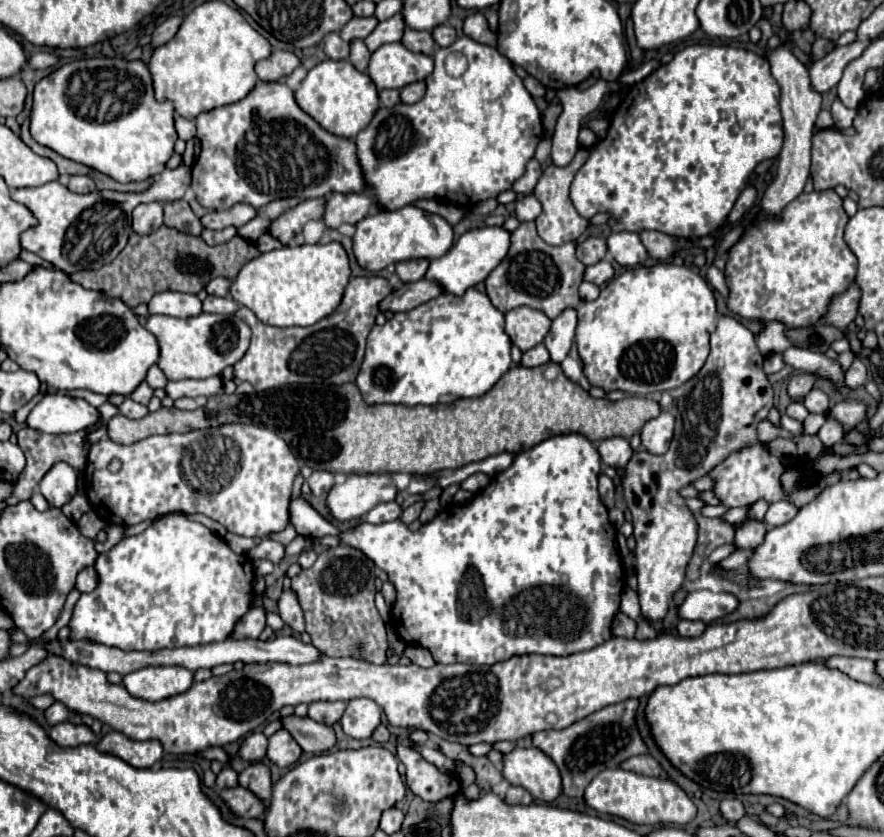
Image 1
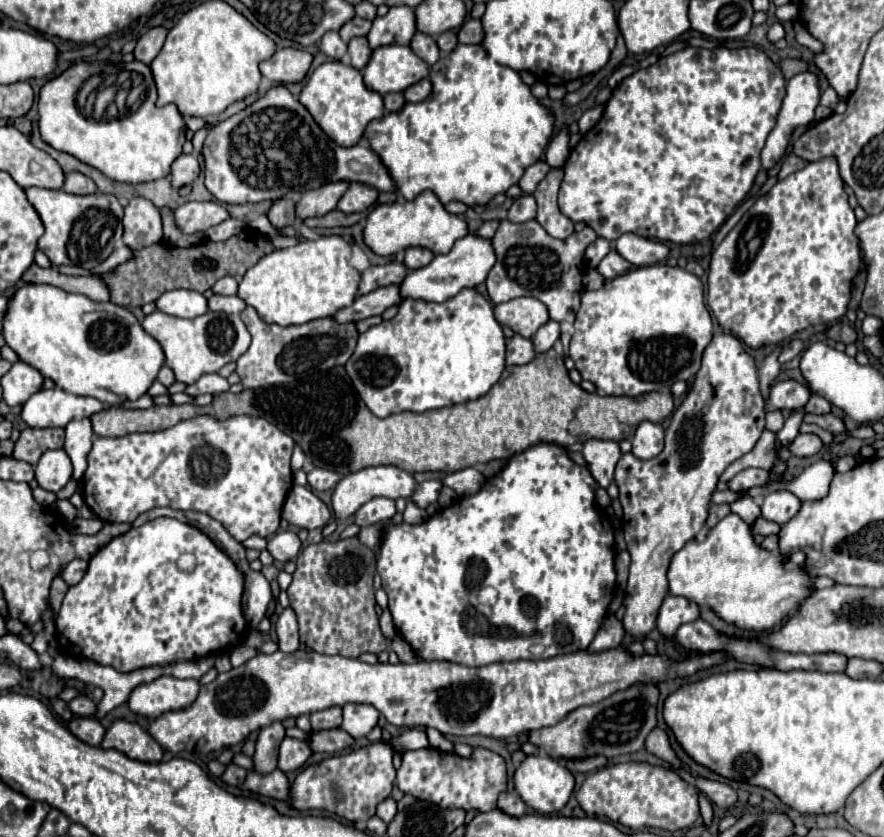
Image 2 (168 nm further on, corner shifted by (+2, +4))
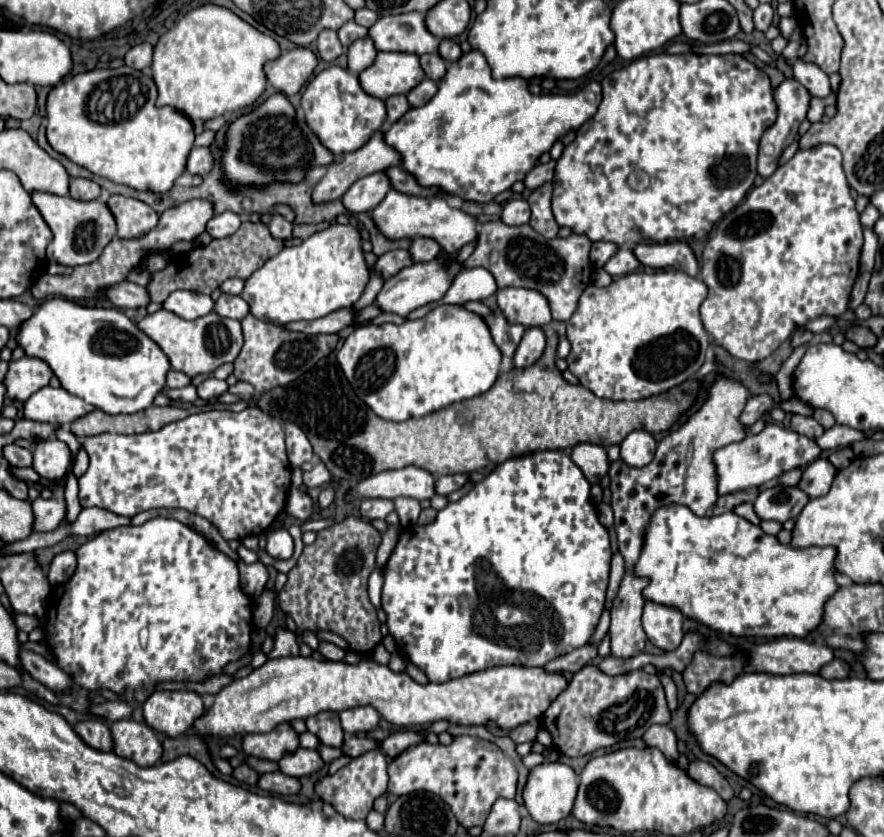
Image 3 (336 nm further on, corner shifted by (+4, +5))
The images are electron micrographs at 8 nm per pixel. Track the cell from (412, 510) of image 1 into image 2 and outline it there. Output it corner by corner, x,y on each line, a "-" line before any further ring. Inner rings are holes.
428,480
428,482
422,482
416,486
414,494
408,498
410,502
414,502
418,508
426,508
428,504
436,502
438,500
438,492
442,488
442,482
440,480

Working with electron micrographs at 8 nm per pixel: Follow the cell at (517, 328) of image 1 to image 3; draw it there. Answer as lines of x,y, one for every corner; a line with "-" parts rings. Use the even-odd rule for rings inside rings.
504,287
496,291
498,307
510,319
510,323
520,323
524,327
542,327
552,321
548,299
534,289

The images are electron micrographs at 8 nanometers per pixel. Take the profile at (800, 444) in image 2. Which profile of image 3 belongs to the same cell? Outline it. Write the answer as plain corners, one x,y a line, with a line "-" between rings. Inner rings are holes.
770,423
760,433
756,433
756,435
746,433
746,437
742,441
730,443
714,453
712,463
714,463
716,475
718,475
718,495
756,489
756,487
764,485
766,481
776,479
782,473
788,473
796,467
806,467
820,455
822,455
822,449
816,445
816,441
808,439
806,435
798,435
790,429

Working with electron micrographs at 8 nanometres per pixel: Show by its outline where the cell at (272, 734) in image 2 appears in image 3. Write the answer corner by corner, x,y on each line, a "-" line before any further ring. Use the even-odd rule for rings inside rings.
282,723
270,733
250,733
242,739
242,751
246,755
266,761
280,761
284,755
294,753
298,745
298,733
290,723

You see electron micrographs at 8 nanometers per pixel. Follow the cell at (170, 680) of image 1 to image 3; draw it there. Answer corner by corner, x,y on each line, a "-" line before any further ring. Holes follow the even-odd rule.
156,691
144,703
146,723
168,737
184,735
202,713
202,699
194,691

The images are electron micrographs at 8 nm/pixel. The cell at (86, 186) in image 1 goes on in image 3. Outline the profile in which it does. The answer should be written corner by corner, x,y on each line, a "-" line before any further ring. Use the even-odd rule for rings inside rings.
70,179
70,197
78,201
92,201
98,199
100,187
90,179

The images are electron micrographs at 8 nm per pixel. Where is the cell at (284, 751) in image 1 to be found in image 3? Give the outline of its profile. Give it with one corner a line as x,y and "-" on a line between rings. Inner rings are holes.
298,747
296,753
284,755
278,765
280,765
280,771
282,771
284,775
304,777
304,775
318,773
318,771
324,767
324,761
322,761
322,757
318,755
318,751
310,751
310,749

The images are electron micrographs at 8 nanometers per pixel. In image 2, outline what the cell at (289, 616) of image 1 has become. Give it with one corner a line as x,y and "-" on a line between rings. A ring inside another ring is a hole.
288,606
282,610
278,622
276,622
276,634
278,634
278,648
282,652
294,652
298,650
298,618
296,612

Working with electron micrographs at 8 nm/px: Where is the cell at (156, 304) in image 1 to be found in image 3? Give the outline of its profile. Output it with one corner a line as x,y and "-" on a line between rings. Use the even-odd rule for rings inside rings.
174,291
162,307
176,313
182,319
198,319
214,309
214,301
210,295
194,291

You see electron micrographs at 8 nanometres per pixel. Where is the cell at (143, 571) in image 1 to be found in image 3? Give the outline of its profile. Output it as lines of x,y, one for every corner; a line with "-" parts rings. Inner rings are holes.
156,517
146,521
144,525
138,527
116,527
116,529
108,529
98,533
96,537
92,537
90,541
82,543
76,549
76,571
74,575
62,585
56,587
52,597
58,597
56,601
56,619
54,623
50,623
52,627
48,627
48,619
44,625
44,631
50,629
48,633
48,643
54,651
56,657
56,665
66,671
74,683
82,689
88,691
96,691
96,689
110,689
114,691
122,701
136,701
136,703
144,703
156,689
158,683
164,681
206,681
212,675
222,675
222,669
230,663
230,661
238,661
242,655
246,655
250,651
252,645
252,609
254,609
254,601
242,593
240,589
240,581
238,581
238,567
236,563
226,557
224,553
220,553
218,549
210,547
208,541
196,533
194,529
190,529
188,525
176,521
176,519
164,519
164,517

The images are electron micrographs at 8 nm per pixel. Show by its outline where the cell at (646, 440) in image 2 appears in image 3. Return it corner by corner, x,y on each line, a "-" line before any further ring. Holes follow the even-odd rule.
640,429
632,431
622,443
620,443
620,459
630,465
630,467
644,467
650,463
656,451
656,441
654,437

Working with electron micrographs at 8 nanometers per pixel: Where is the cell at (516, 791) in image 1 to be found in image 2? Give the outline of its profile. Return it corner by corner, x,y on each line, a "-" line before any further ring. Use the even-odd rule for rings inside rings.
508,790
498,796
498,808
500,808
502,812
508,812
510,816
522,816
522,814
526,812
524,800
522,800
518,794
508,792

